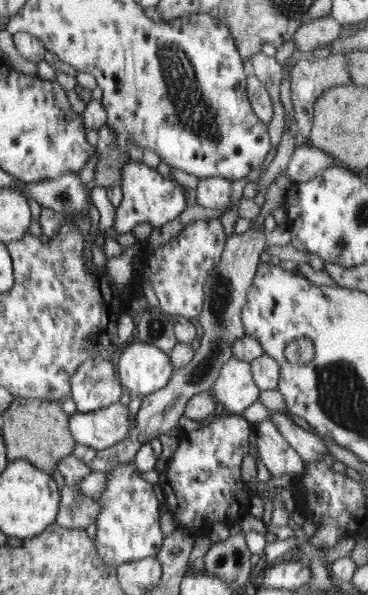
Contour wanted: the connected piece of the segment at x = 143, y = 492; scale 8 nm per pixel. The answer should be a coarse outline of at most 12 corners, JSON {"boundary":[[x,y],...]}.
{"boundary":[[133,462],[106,471],[94,540],[116,569],[156,557],[165,498]]}

